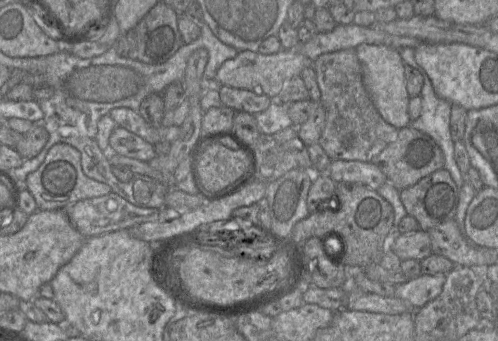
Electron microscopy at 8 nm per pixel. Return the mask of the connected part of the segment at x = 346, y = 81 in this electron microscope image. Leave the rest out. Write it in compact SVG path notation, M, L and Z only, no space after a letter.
M348 48L320 55L313 61L316 81L320 89L320 105L325 110L325 125L319 144L331 160L371 162L372 158L398 136L398 129L383 120L363 84L362 67L355 49Z

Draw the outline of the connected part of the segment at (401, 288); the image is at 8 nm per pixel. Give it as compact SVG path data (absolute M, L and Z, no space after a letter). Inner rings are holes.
M420 274L406 283L395 285L394 295L419 309L441 294L445 281L446 274Z

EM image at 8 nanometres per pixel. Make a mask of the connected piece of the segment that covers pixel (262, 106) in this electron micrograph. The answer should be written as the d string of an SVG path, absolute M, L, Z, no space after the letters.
M220 86L219 95L222 106L229 107L235 112L252 115L265 111L272 102L272 99L265 94L229 86Z

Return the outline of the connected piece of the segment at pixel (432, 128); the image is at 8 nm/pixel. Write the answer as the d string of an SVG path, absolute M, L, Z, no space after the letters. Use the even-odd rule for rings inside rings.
M403 47L398 48L398 51L403 62L417 69L423 77L421 114L410 121L408 126L428 135L440 147L445 160L444 168L460 189L465 179L454 158L454 142L450 134L451 103L436 95L426 71L415 60L413 48Z

